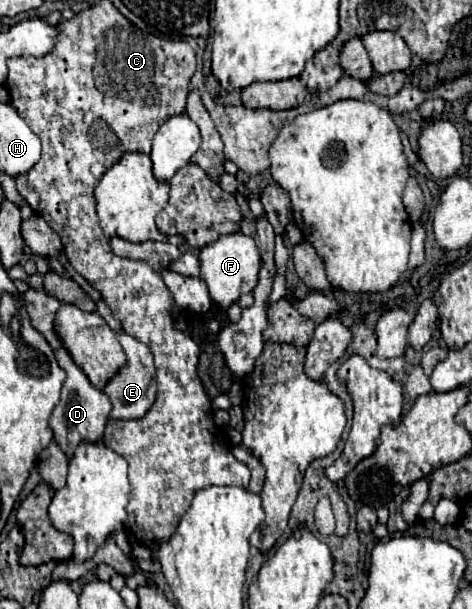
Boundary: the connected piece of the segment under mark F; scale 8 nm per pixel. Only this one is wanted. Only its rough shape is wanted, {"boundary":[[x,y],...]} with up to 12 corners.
{"boundary":[[221,235],[199,251],[211,301],[229,309],[255,289],[253,237]]}

